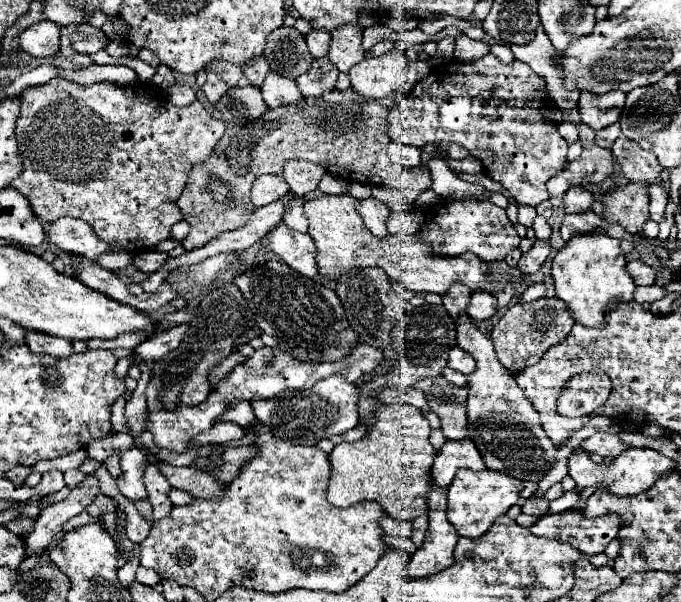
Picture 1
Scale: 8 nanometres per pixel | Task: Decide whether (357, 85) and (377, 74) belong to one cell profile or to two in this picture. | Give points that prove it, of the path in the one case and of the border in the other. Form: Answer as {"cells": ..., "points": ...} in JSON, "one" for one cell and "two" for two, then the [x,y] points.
{"cells":"one","points":[[376,71]]}

